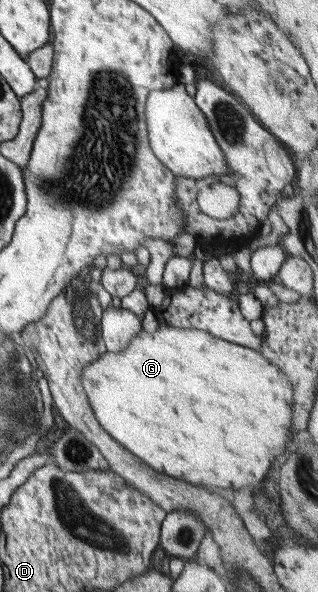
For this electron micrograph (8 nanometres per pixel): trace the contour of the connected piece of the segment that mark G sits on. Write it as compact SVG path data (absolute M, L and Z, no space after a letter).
M160 324L154 333L141 331L123 348L120 352L103 352L97 360L89 362L83 368L80 383L83 384L86 394L90 399L90 404L99 424L107 430L112 438L123 444L130 452L133 452L145 464L152 469L164 473L167 476L180 481L188 482L198 486L216 486L228 490L229 488L238 491L245 486L252 489L260 489L260 484L264 477L268 475L268 470L272 468L274 460L278 456L284 456L288 450L292 449L292 438L290 438L290 428L292 428L292 411L294 389L286 374L280 367L276 367L260 350L255 351L239 344L231 343L227 340L212 336L209 332L198 329L176 328L166 324Z

